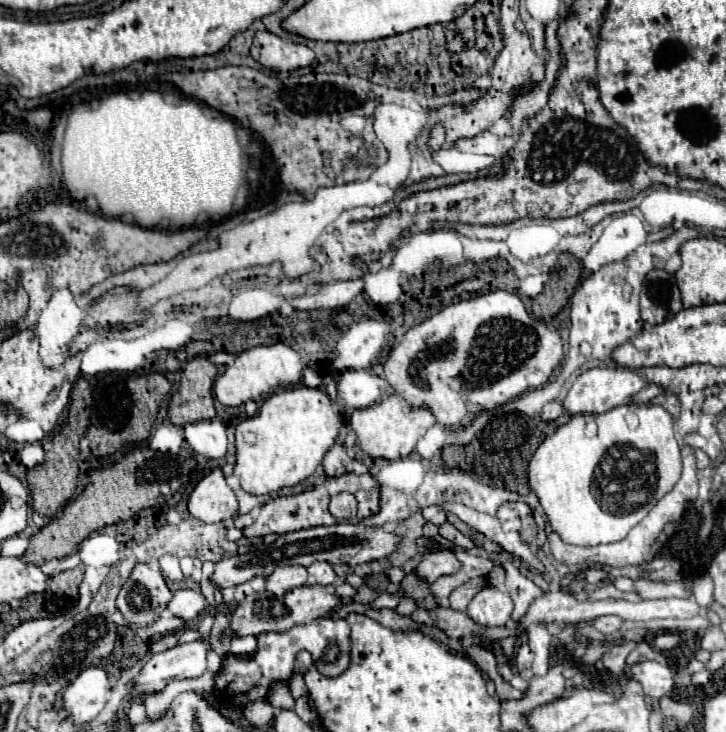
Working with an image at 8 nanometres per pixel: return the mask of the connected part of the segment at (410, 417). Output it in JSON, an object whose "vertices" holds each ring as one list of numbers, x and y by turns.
{"vertices":[[398,393,366,409,356,409,350,417,350,427,356,433,362,451,366,451,372,457,382,457,382,459,408,457,414,451,416,441,424,437,428,427,432,427,434,423,436,423,436,417,430,413,430,409,422,409,422,407,414,409]]}

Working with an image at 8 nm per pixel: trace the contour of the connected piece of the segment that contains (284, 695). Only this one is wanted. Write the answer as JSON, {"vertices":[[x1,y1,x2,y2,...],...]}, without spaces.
{"vertices":[[274,683,270,687,270,693,268,693,268,701,272,703,272,707,276,709,292,709,294,707,294,699,290,695,290,689,286,683]]}

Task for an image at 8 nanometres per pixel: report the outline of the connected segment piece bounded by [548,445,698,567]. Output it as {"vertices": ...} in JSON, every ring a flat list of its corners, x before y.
{"vertices":[[682,447,682,477,680,481,674,485,674,489,670,493,666,493,666,497,662,497,658,501,658,505,654,505,654,509,648,513,648,517,644,517,630,533,626,539,618,541,618,543,610,543,610,545,596,545,596,547,574,547,564,543,556,533,552,532,548,536,550,551,554,555,556,561,560,563,582,563,582,561,592,561,594,565,610,565,610,567,626,567,626,565,640,565,644,561,650,561,660,547,656,545,664,545,666,539,674,533,676,523,682,519,684,509,688,503,692,503,698,495,698,479,696,479,696,459,694,459,694,449,690,447]]}

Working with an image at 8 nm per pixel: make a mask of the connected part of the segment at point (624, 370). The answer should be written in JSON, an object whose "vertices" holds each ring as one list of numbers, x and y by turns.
{"vertices":[[594,367,584,371,576,383,572,385,572,389,568,391,564,403,564,411,568,411,570,415,578,415,578,413,604,413,606,409,624,405,630,401,630,397,640,391,646,385,646,379,636,371,636,369,628,369,628,367]]}

